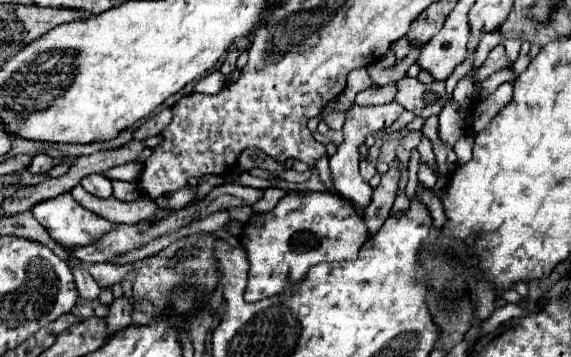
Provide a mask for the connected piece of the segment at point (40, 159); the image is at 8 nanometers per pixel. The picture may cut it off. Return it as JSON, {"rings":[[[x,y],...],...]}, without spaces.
{"rings":[[[37,153],[33,159],[31,159],[31,167],[29,171],[31,173],[45,173],[53,167],[53,159],[47,155],[47,153]]]}

